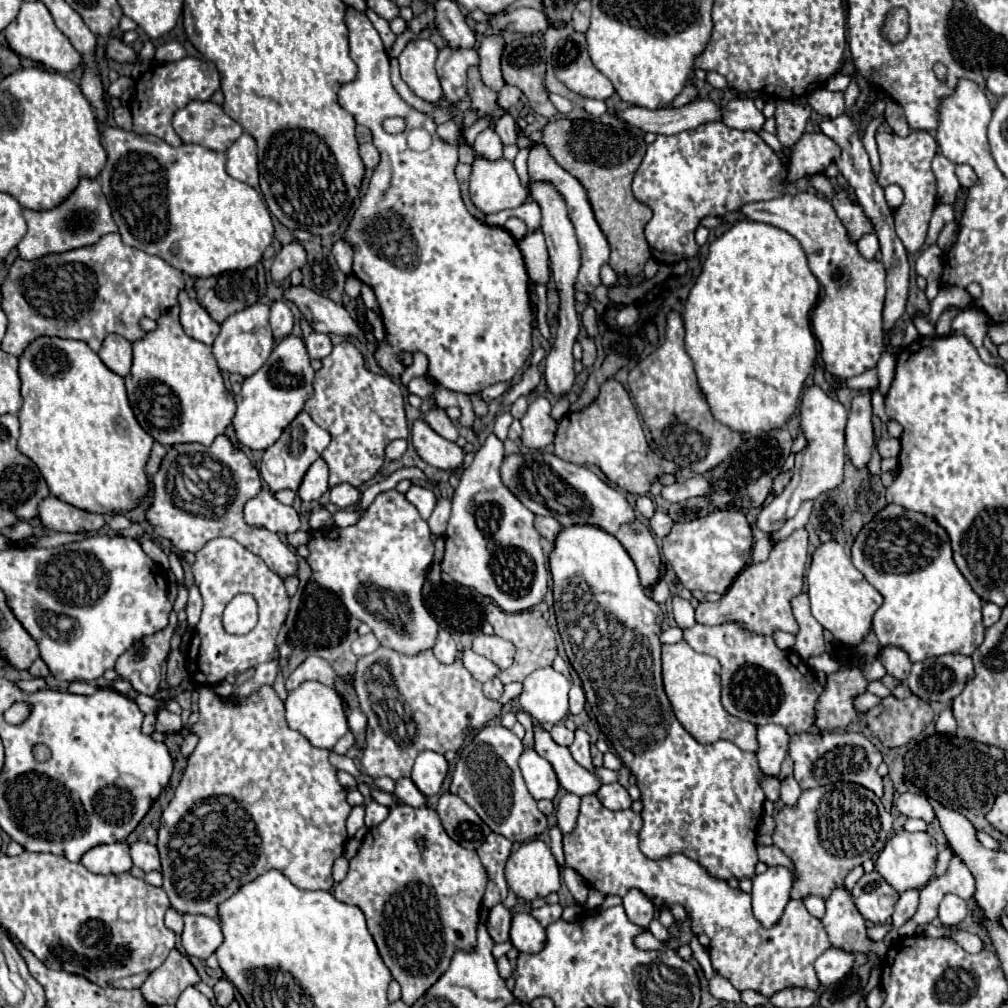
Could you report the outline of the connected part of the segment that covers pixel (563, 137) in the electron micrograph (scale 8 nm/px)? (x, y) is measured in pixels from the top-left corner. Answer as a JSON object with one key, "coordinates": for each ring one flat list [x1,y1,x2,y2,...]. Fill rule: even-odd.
{"coordinates":[[562,118,542,128,542,142,562,168,584,184,596,220,610,242,610,266,614,272,618,276,638,276,650,258,644,226,652,218,652,210,632,194,632,178,646,150,642,134,628,126,610,126,600,120]]}

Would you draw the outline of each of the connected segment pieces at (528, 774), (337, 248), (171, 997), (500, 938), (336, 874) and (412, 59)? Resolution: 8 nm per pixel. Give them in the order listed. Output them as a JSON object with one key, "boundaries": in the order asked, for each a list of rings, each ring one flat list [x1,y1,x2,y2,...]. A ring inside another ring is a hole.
{"boundaries":[[[526,750,520,758,520,770,530,794,536,800,542,800,542,798,552,800,556,796,560,784,552,764,546,758,538,756,534,750]],[[338,240,338,242,334,244,332,252,334,252,334,258,336,258,340,270,348,274,348,272,352,270,352,254,354,254,354,252,352,252,352,246,350,246,348,242,344,242,344,240]],[[176,948,168,954,164,964,156,968,140,986,144,998,152,1002,152,1006,174,1004,184,988,200,982,196,968,190,964,186,956,182,956]],[[496,904,488,914,488,932,494,942,508,942,512,926,512,912,504,904]],[[340,856,336,862,334,862,334,868,332,868,332,878,334,882,342,882,344,876,348,872,348,860,344,856]],[[410,40,406,48,402,50,398,62,400,62,400,74,402,80,408,84,408,88,426,102,436,102,442,98,442,88,434,70,434,62,438,56,436,46,430,46,430,40]]]}

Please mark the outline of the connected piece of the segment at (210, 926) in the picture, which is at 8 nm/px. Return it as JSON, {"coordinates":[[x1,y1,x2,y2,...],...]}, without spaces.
{"coordinates":[[184,916,184,932,182,932,182,946,188,956,196,956,206,960,216,948,222,944,222,928,216,920,208,916]]}

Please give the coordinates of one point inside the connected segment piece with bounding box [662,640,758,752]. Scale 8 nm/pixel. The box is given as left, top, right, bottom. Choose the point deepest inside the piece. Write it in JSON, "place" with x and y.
{"place":[692,680]}

